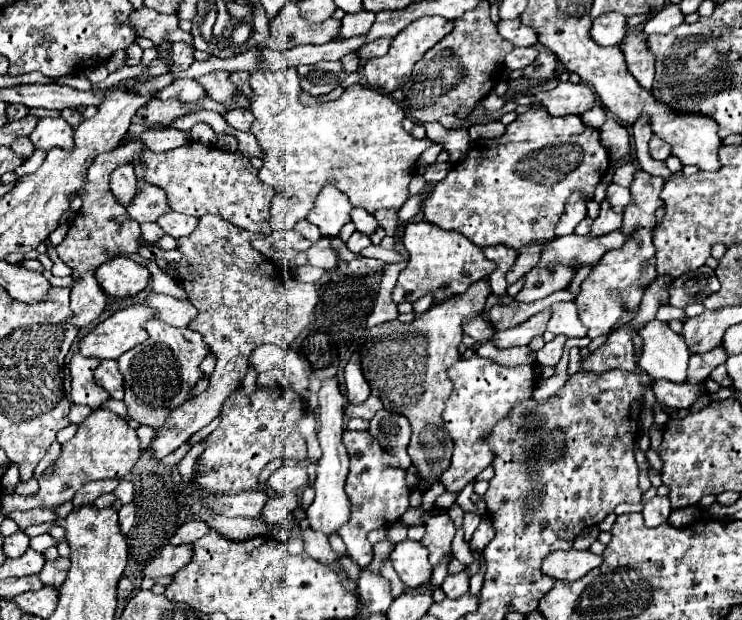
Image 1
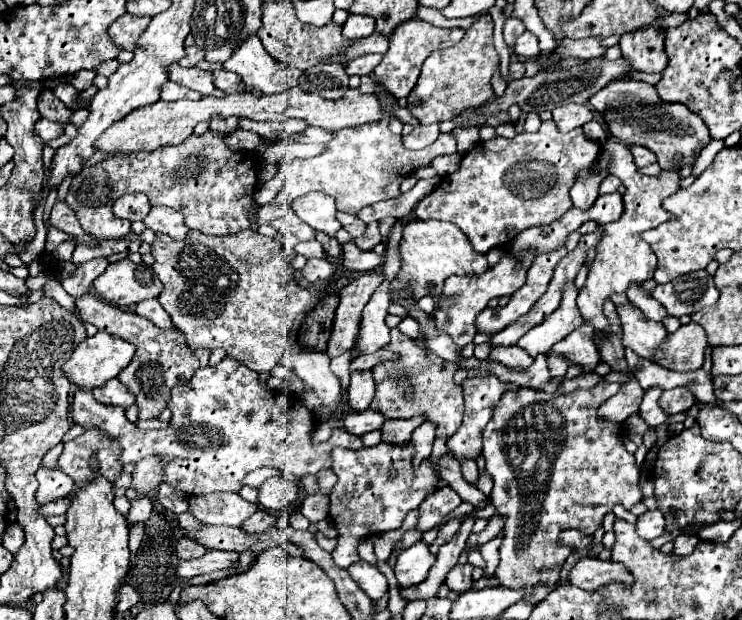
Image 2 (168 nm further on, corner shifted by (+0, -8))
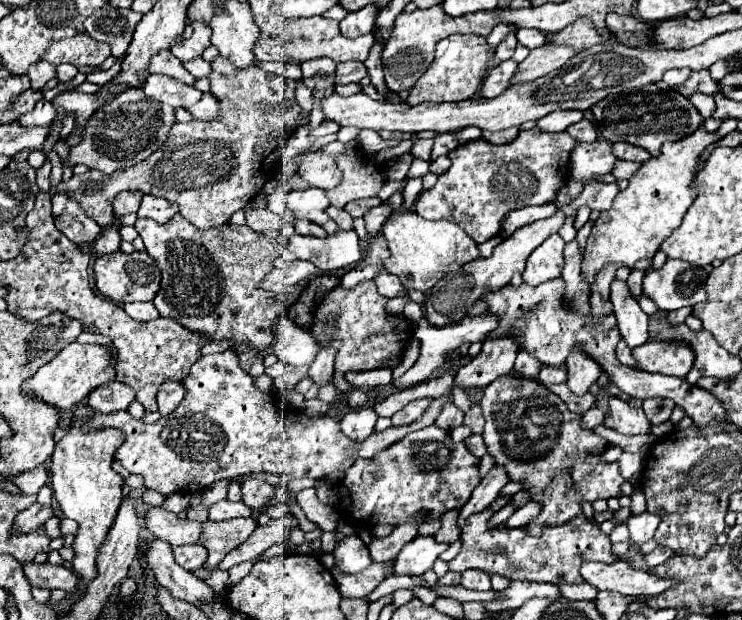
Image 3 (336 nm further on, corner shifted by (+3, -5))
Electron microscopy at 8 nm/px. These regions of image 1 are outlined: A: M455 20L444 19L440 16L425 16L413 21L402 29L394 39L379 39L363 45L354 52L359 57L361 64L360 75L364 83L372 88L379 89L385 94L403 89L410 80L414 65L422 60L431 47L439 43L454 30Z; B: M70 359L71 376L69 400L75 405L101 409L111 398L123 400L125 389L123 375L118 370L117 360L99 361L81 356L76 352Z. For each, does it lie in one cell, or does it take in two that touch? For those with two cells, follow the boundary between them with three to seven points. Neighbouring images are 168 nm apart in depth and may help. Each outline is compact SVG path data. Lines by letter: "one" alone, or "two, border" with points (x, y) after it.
A: two, border (391, 40), (387, 51), (383, 55), (374, 56), (362, 63)
B: two, border (101, 362), (93, 371), (93, 379), (109, 394), (110, 398)

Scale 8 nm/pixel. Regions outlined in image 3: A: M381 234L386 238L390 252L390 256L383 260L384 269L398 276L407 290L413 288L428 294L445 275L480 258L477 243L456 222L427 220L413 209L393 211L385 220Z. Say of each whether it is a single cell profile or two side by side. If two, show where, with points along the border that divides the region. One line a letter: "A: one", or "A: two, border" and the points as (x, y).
A: one

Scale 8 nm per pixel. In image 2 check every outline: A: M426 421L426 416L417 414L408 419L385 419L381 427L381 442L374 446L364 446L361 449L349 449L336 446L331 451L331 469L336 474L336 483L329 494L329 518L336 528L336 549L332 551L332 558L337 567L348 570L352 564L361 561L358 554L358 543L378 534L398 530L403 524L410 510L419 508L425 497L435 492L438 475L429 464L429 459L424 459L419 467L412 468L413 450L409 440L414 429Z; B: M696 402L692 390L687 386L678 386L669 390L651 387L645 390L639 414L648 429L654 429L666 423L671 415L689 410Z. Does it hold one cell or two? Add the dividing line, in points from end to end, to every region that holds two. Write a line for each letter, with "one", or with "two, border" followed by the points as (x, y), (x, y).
A: two, border (381, 442), (399, 445), (408, 444)
B: two, border (663, 390), (658, 402), (662, 408), (671, 414)

